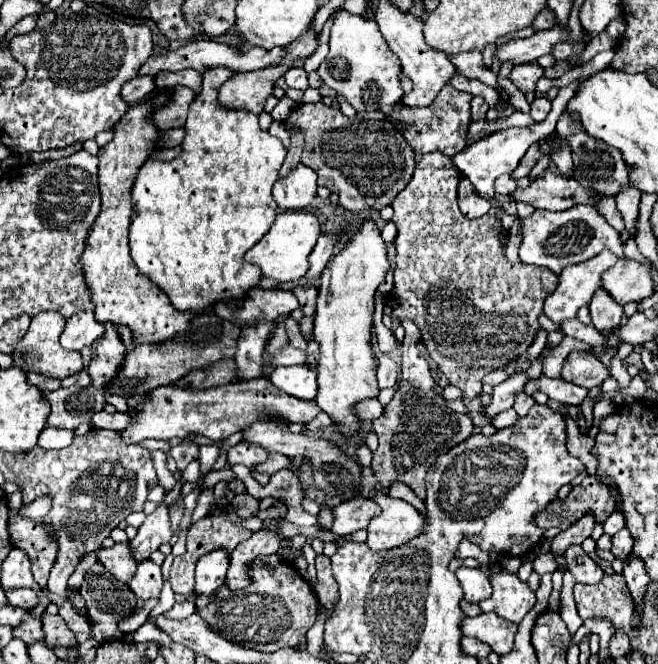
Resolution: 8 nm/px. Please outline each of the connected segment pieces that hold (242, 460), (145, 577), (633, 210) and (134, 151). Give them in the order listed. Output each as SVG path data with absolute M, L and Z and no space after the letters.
M240 441L240 443L236 443L234 447L228 449L228 465L230 467L236 465L236 463L246 465L246 467L254 467L254 465L266 461L266 457L268 457L268 453L256 443Z
M152 559L140 561L140 563L138 563L138 571L136 571L134 577L130 579L128 587L132 587L132 591L134 591L136 597L140 597L140 599L158 597L158 595L160 595L160 589L162 589L160 567L158 567Z
M628 181L628 183L620 189L620 193L616 195L616 205L618 205L618 211L622 213L624 223L626 223L626 231L628 231L630 235L636 235L640 195L642 195L642 191L640 191L638 187L634 187L634 183L632 183L632 181Z
M158 95L154 101L148 101L146 105L140 107L130 107L126 111L126 115L120 119L120 123L116 123L114 131L114 139L100 147L98 159L98 181L100 181L100 197L102 197L102 209L90 229L90 235L86 239L86 247L82 253L82 267L84 267L84 277L86 283L92 291L92 301L96 305L96 319L100 323L114 323L114 325L124 325L132 331L132 343L140 345L140 343L166 343L168 339L172 339L176 333L184 331L190 321L196 317L196 311L178 311L168 297L148 279L144 277L138 267L134 265L132 257L130 257L130 247L128 247L128 227L130 227L130 215L132 215L132 203L130 203L130 187L134 183L134 177L140 169L140 165L148 159L150 149L156 149L156 139L158 139L158 129L152 125L152 121L148 119L148 111L152 111L152 107L156 103L164 103L166 95Z

